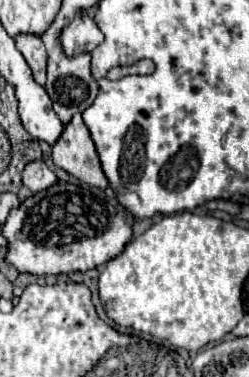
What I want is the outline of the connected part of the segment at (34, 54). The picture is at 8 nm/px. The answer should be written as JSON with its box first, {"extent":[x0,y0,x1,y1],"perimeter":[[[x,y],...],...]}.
{"extent":[16,36,46,86],"perimeter":[[[16,36],[16,48],[24,54],[34,80],[44,86],[46,84],[46,48],[38,36]]]}

